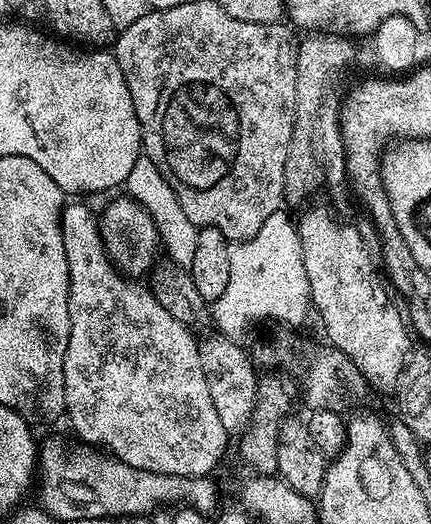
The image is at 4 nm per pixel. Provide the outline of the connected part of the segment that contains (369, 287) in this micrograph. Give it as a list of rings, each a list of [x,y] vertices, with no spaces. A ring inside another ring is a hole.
[[[307,209],[298,217],[302,263],[310,283],[314,313],[320,316],[328,336],[327,344],[343,353],[355,368],[357,365],[374,388],[395,390],[410,356],[409,322],[392,302],[393,294],[354,224],[345,223],[328,209],[329,214],[324,209]]]

